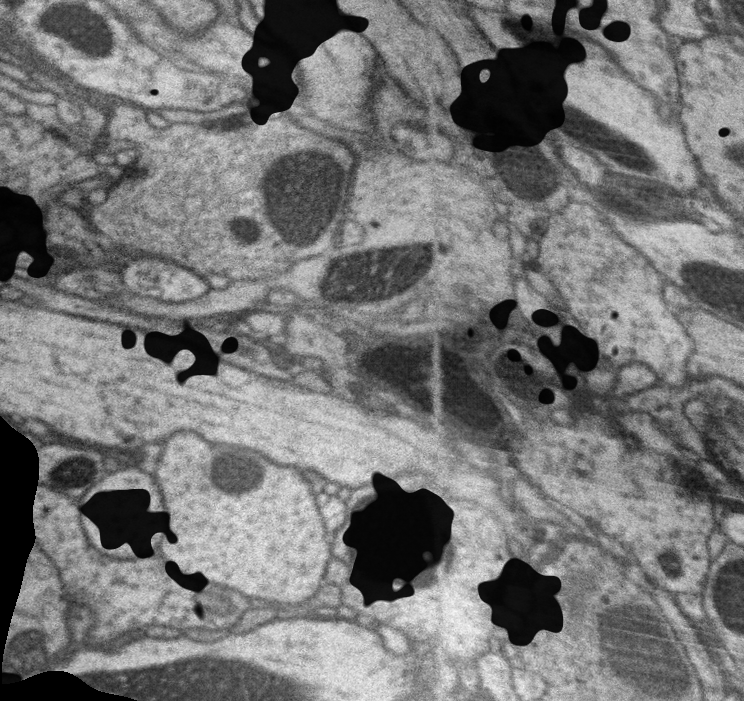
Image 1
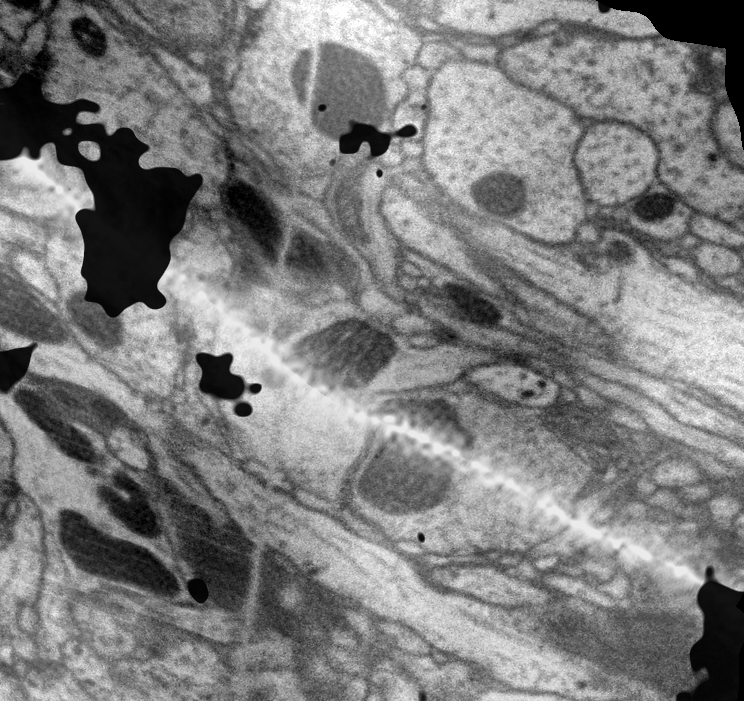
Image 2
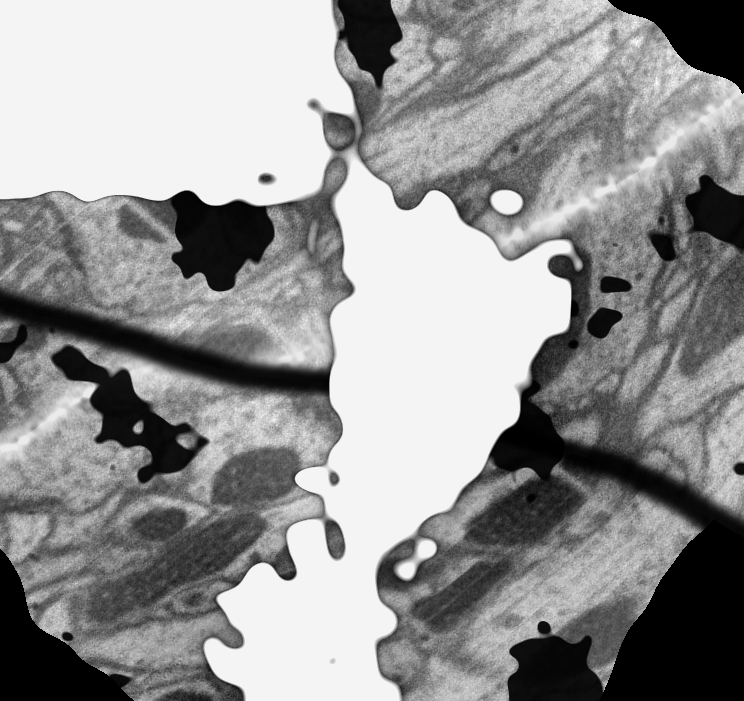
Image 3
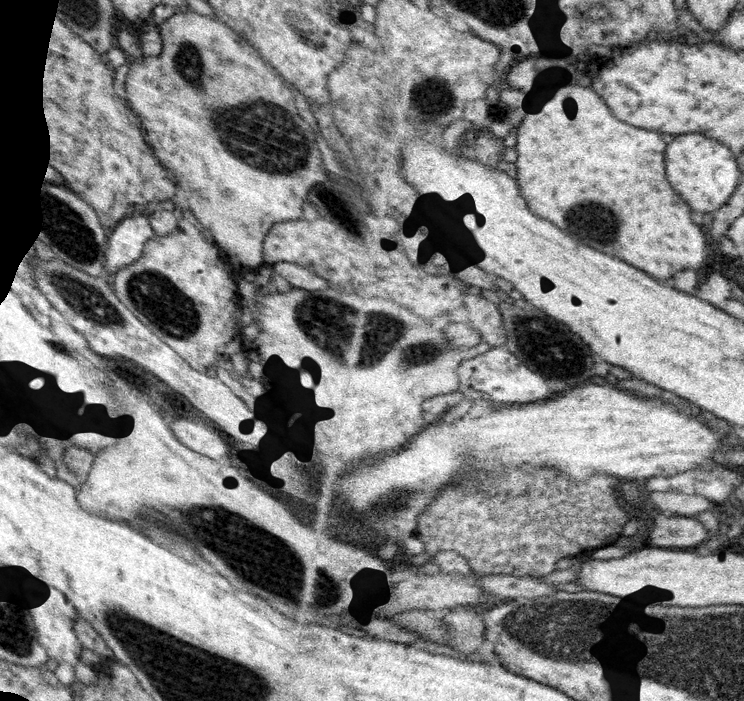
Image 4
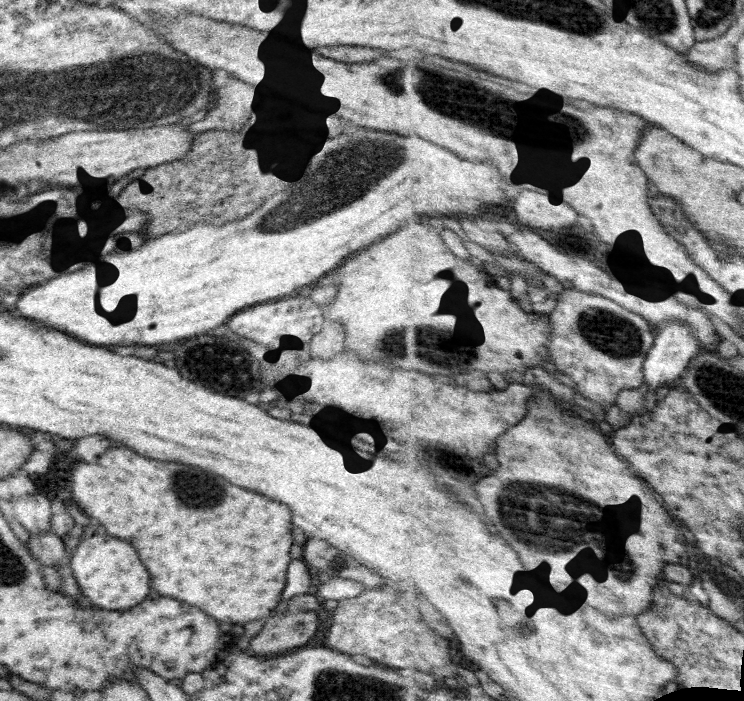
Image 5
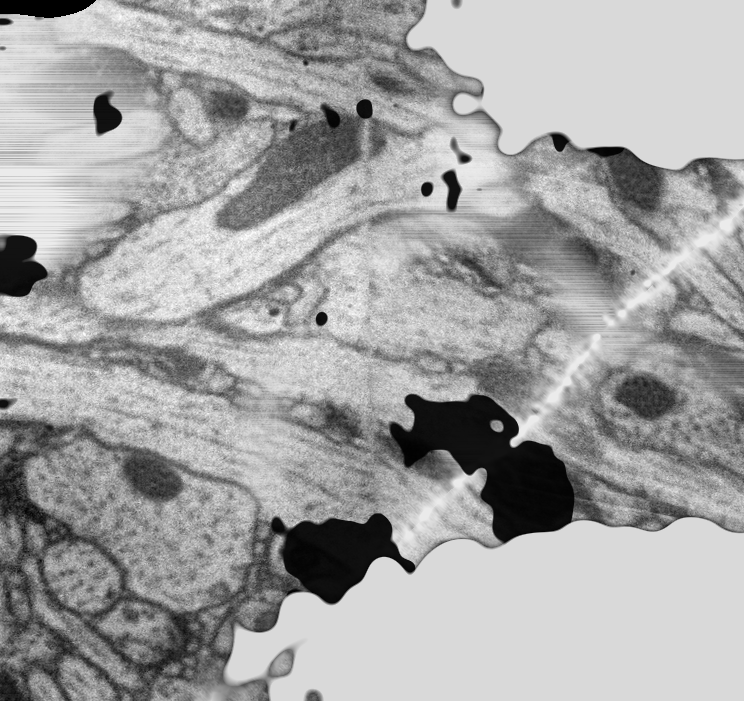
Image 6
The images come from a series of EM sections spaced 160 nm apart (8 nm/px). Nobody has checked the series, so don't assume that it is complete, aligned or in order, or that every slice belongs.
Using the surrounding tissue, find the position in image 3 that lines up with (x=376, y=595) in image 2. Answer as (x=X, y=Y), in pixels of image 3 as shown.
(x=619, y=436)

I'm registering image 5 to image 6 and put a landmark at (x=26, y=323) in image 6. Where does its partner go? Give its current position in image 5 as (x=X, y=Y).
(x=67, y=322)

